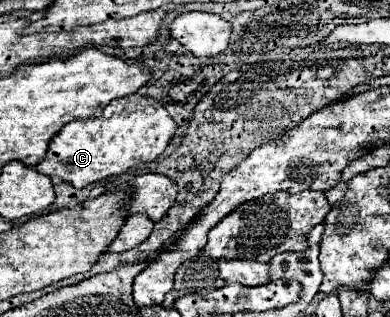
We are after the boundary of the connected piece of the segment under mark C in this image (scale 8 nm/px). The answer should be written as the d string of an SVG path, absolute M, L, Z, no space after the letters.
M132 94L110 102L98 118L68 122L50 142L46 158L36 166L46 176L58 176L74 188L84 188L114 174L124 174L146 162L154 162L176 136L178 124L152 96Z

